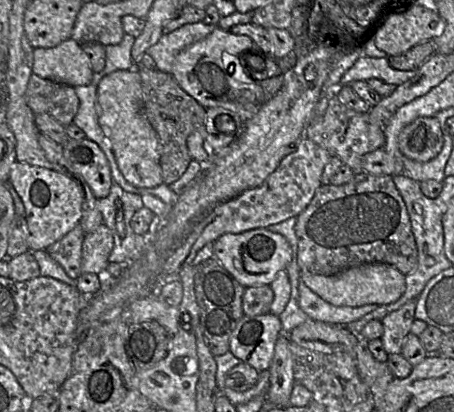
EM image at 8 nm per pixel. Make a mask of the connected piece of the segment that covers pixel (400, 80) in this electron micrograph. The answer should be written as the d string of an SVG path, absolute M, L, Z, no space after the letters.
M361 55L354 65L342 76L339 86L353 81L379 79L385 83L399 86L413 78L416 70L397 70L391 67L388 58L374 58Z

